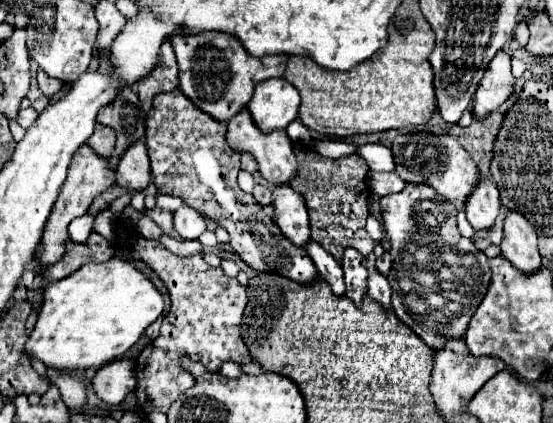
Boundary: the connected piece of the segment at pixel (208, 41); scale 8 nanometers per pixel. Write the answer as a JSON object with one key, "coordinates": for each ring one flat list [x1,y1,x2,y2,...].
{"coordinates":[[204,32,198,36,178,34,172,38,172,46,180,68,180,90,192,104,206,110,218,122,228,122,250,102,254,86,268,78,280,78,286,68,288,56,264,56,262,62,246,54,240,42,230,34]]}

